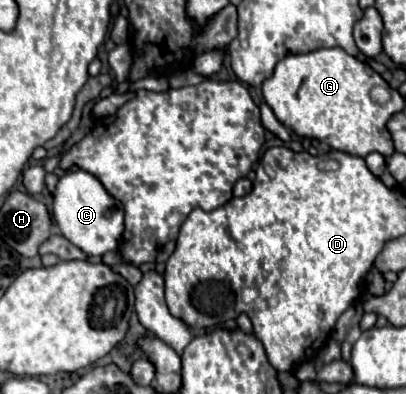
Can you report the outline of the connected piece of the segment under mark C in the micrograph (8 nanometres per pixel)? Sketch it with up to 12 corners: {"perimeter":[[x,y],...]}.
{"perimeter":[[86,170],[54,190],[60,234],[88,256],[116,250],[124,204]]}

